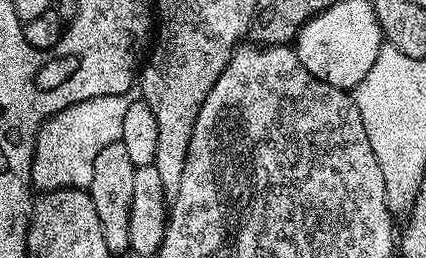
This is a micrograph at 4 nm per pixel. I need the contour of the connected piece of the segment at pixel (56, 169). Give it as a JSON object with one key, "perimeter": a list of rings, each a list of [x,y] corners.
{"perimeter":[[[130,94],[116,96],[96,96],[80,104],[72,104],[59,114],[53,114],[38,129],[38,139],[34,141],[34,159],[30,169],[33,189],[38,192],[48,190],[73,190],[89,187],[92,180],[92,160],[108,144],[119,141],[124,132],[124,116],[128,113]]]}

